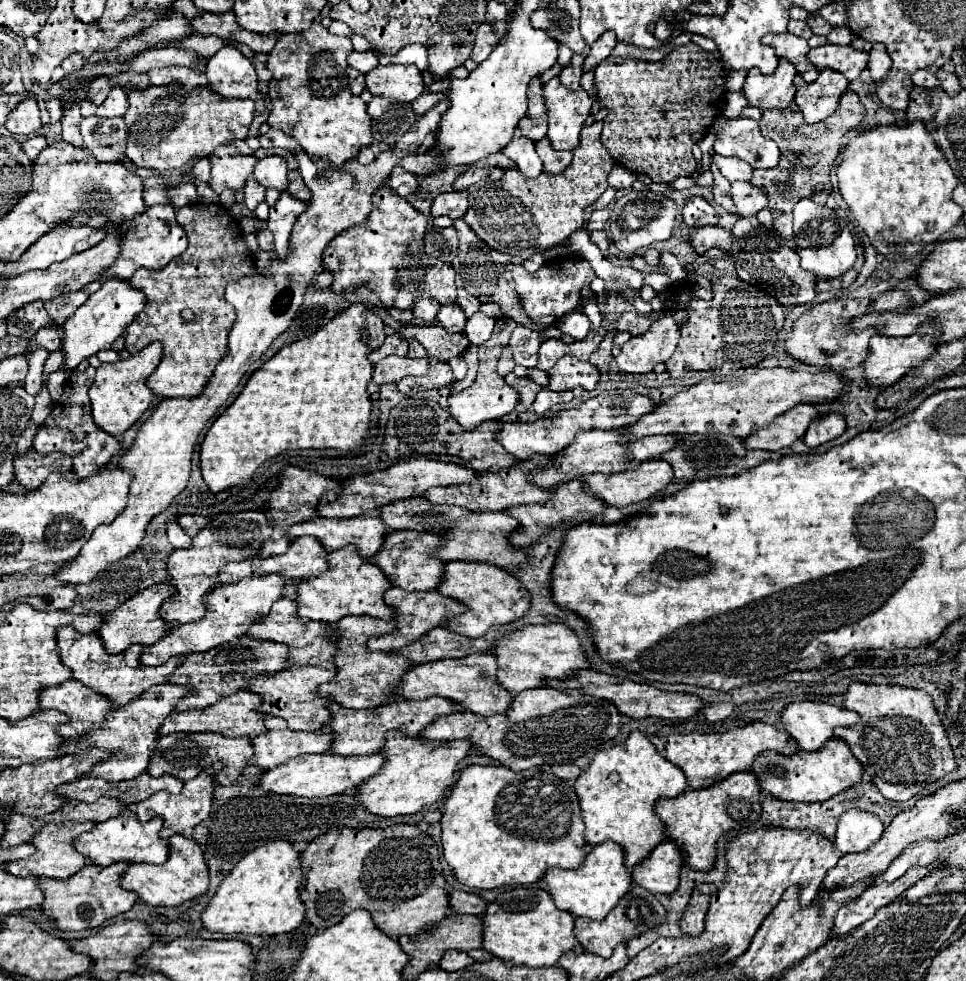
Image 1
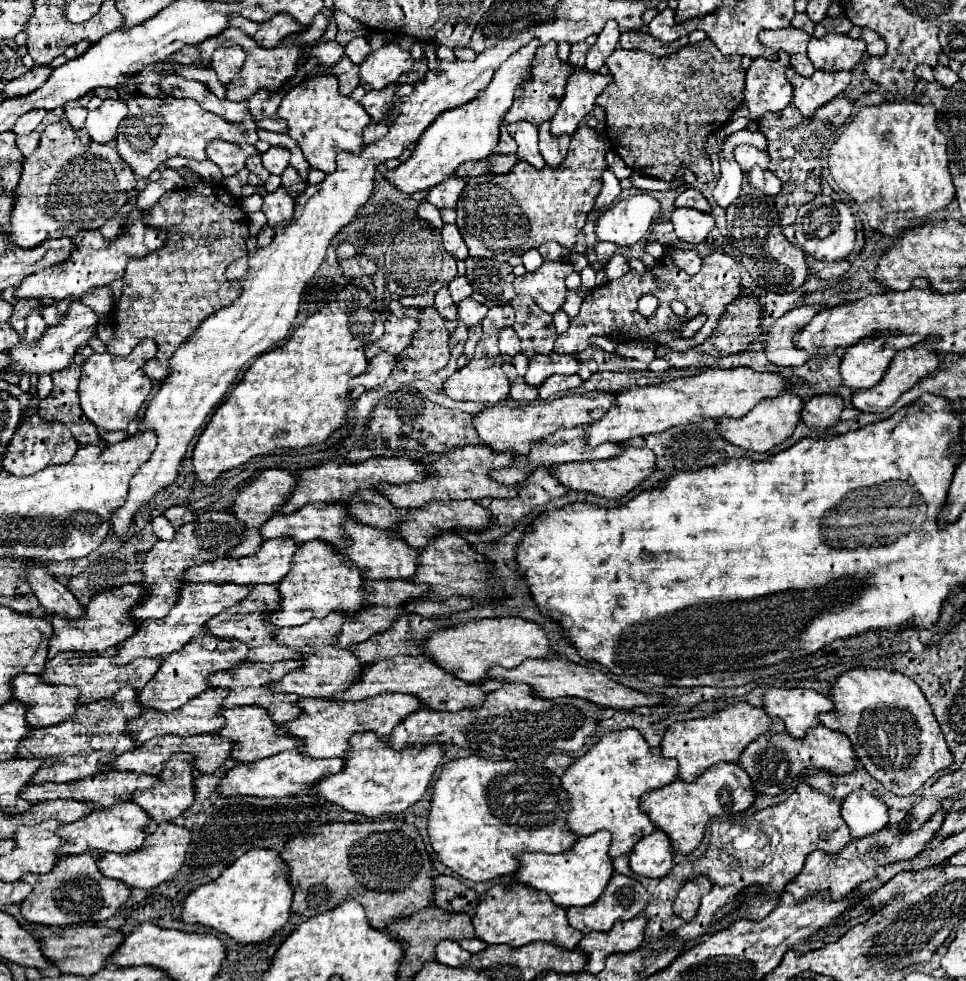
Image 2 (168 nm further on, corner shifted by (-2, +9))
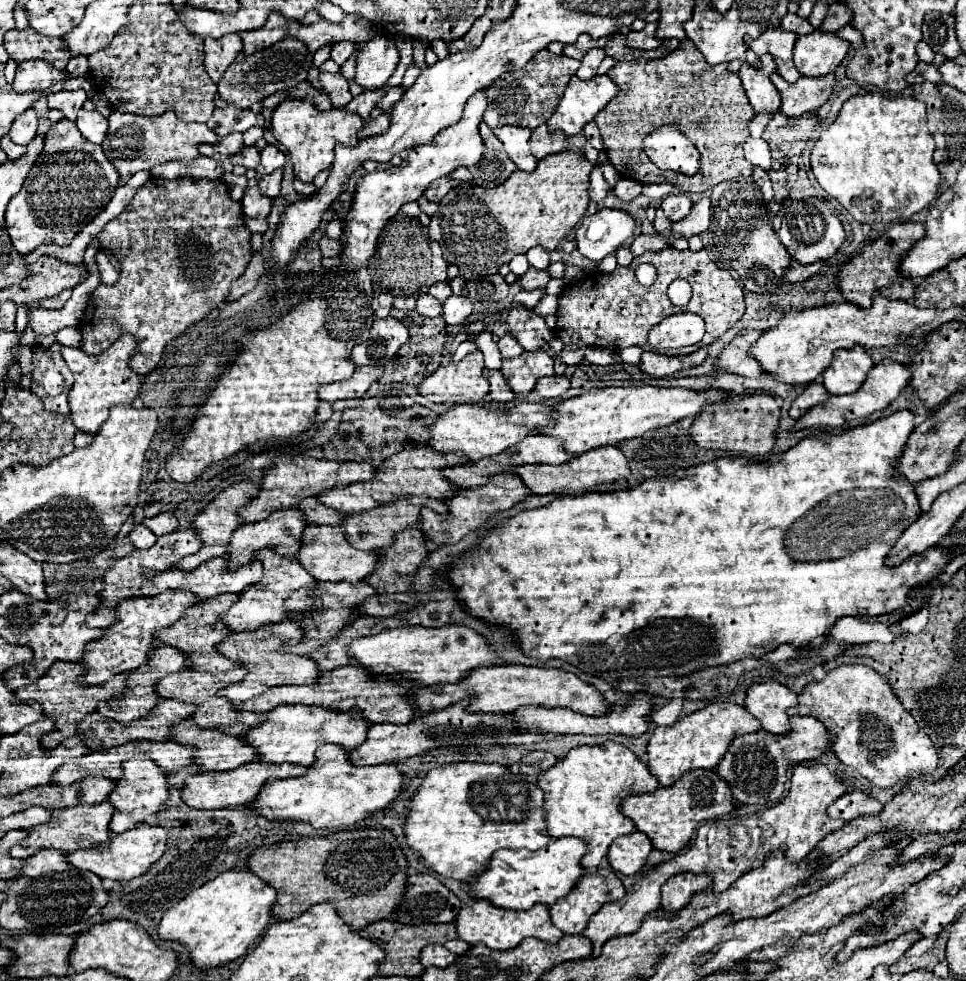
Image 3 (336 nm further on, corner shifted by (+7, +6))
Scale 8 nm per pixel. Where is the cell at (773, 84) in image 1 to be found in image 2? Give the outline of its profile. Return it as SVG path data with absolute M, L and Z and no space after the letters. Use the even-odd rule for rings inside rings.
M779 52L777 60L765 60L755 58L753 64L747 70L747 84L745 84L745 104L751 112L751 116L759 118L763 112L781 112L785 106L793 100L793 88L785 78L785 70L789 68L789 56L787 52Z

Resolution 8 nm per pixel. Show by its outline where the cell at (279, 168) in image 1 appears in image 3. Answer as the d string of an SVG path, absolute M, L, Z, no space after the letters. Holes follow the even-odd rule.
M266 145L262 151L260 151L260 155L262 155L262 161L260 161L260 165L256 167L256 173L262 177L262 175L270 175L270 173L274 173L278 167L282 167L284 165L284 153L278 149L278 147L274 147L274 145Z

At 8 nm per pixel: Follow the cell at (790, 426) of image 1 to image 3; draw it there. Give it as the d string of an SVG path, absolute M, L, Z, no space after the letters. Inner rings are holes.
M754 393L754 395L738 395L724 405L710 405L690 427L692 439L702 449L724 449L732 453L748 453L754 457L762 457L770 453L776 443L776 431L780 423L780 407L770 393Z

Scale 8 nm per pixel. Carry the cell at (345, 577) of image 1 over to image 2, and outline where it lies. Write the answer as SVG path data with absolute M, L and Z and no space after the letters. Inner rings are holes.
M309 540L297 548L291 570L277 586L281 600L277 608L267 616L267 622L273 626L301 626L311 618L325 618L331 612L361 612L365 600L365 590L361 584L361 572L353 566L347 566L331 544Z

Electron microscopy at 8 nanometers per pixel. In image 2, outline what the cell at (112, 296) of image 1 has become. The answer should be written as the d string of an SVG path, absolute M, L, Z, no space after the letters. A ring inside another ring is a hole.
M73 300L65 318L61 318L61 322L55 324L55 326L47 326L41 340L31 342L31 344L19 342L9 350L11 368L7 368L7 372L15 372L15 374L51 374L55 370L63 370L71 364L71 358L77 352L77 346L87 344L89 338L95 336L95 328L97 328L95 312L89 306L85 306L81 300Z

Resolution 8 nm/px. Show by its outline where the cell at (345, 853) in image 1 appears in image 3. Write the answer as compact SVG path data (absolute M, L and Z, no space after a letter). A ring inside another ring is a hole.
M344 829L326 837L298 837L270 847L260 847L248 857L248 869L278 891L272 913L290 921L318 903L332 903L354 931L368 923L388 919L406 893L408 861L388 829Z

